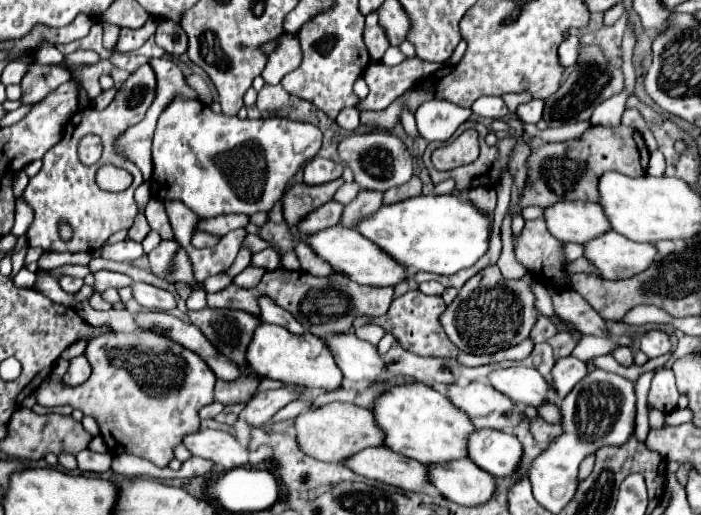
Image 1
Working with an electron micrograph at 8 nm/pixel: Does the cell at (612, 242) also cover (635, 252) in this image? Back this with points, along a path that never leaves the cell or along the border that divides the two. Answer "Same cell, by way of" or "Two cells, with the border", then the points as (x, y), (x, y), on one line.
Same cell, by way of (625, 246)

